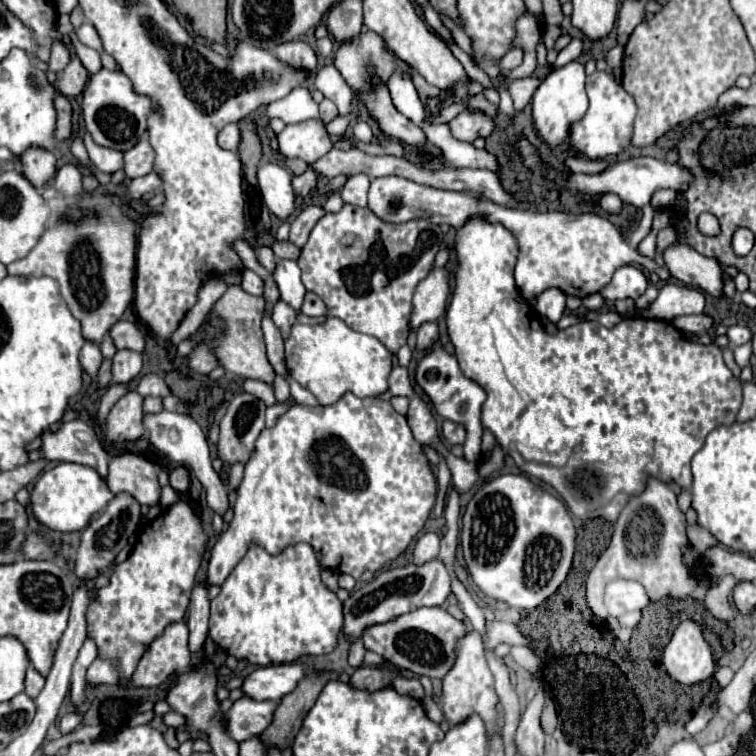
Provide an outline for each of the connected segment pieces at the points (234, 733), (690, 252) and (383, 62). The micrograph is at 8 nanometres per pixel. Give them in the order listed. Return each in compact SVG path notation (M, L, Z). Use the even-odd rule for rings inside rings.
M241 697L239 701L233 703L233 707L223 717L225 731L237 743L241 743L249 737L261 735L267 729L267 725L271 723L273 711L275 711L273 701L255 701L249 697Z
M673 243L663 253L669 273L685 285L701 287L711 297L721 297L725 273L715 257L705 257L685 243Z
M367 31L357 41L343 43L335 53L335 67L355 93L359 93L359 89L367 83L369 63L375 65L375 73L381 81L387 81L389 75L399 69L395 57L387 53L385 47L385 41L377 33Z

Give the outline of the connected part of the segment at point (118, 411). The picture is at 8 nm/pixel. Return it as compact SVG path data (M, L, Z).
M137 391L125 393L109 411L103 425L103 439L107 443L135 441L143 435L143 397Z

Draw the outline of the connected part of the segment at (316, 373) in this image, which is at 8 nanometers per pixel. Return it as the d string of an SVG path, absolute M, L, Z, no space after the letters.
M327 317L323 325L295 323L291 337L285 341L285 359L289 375L305 389L309 389L321 405L337 403L345 393L357 397L379 397L389 385L391 353L381 341L365 333L349 329L341 319Z

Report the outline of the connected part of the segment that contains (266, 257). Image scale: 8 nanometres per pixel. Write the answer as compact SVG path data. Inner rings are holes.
M259 245L255 249L255 255L257 255L257 261L267 269L267 271L273 271L277 267L277 259L275 259L275 253L271 247L267 245Z

